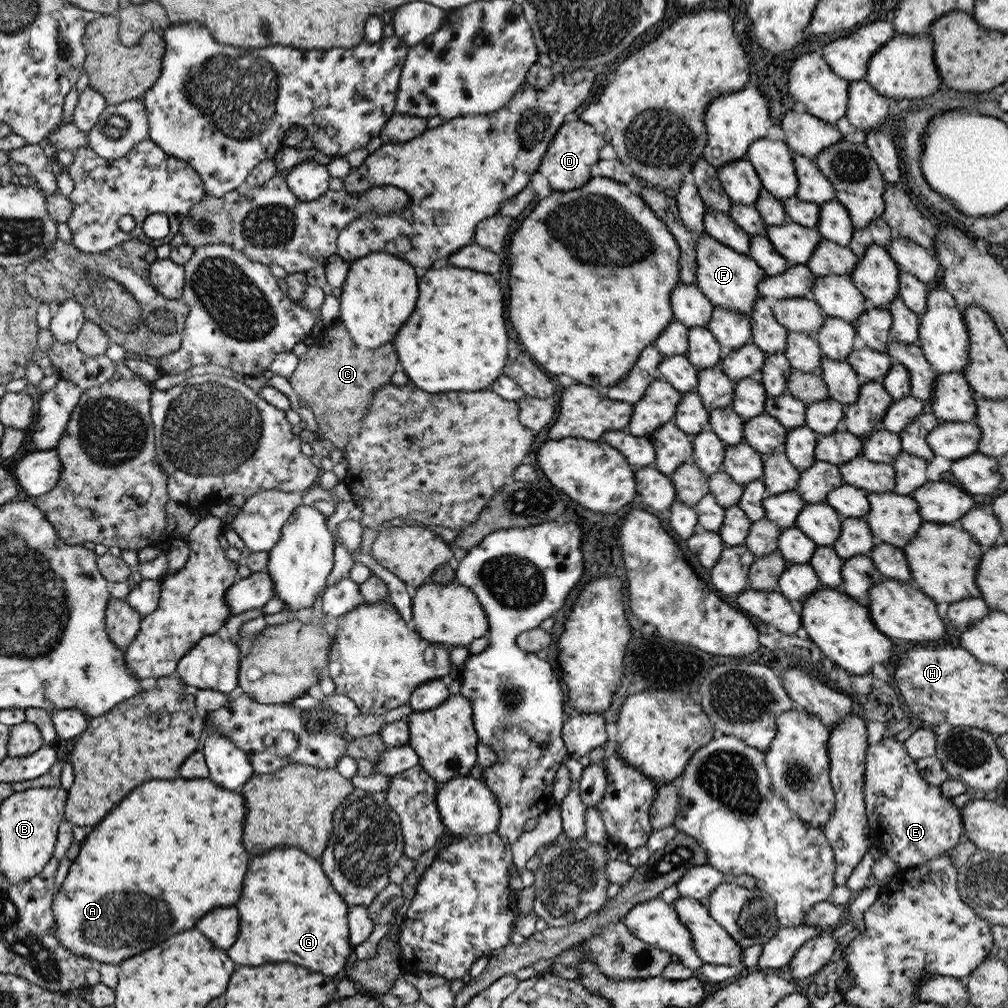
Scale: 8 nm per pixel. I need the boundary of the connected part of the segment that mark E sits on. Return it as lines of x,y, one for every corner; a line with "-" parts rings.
881,738
876,744
868,745
864,757
863,804
867,825
871,832
872,841
877,843
876,848
891,857
898,869
911,869
931,859
959,842
964,834
959,809
953,805
950,797
945,798
939,787
929,785
921,779
913,761
902,748
902,744
892,738

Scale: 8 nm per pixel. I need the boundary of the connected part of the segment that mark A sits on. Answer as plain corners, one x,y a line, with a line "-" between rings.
175,778
175,780
157,780
157,782
143,782
135,790
131,790
101,822
87,830
87,834
82,843
80,843
78,854
71,861
66,876
60,885
60,888
53,894
51,900
51,913
55,917
55,939
59,945
69,949
76,957
90,957
93,963
109,963
117,966
121,960
129,958
131,954
137,954
141,950
153,948
163,938
169,938
181,930
193,928
195,922
207,914
213,908
219,906
233,906
239,900
241,894
241,880
247,870
247,852
241,844
241,828
243,828
243,818
245,818
245,805
241,794
235,794
232,790
223,790
208,778
185,779

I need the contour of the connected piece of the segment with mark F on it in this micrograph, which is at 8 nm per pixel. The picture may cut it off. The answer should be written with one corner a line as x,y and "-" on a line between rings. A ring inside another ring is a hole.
707,234
699,235
696,239
696,288
709,299
713,306
735,310
749,317
753,302
760,298
758,285
766,278
764,271
751,257
738,254

